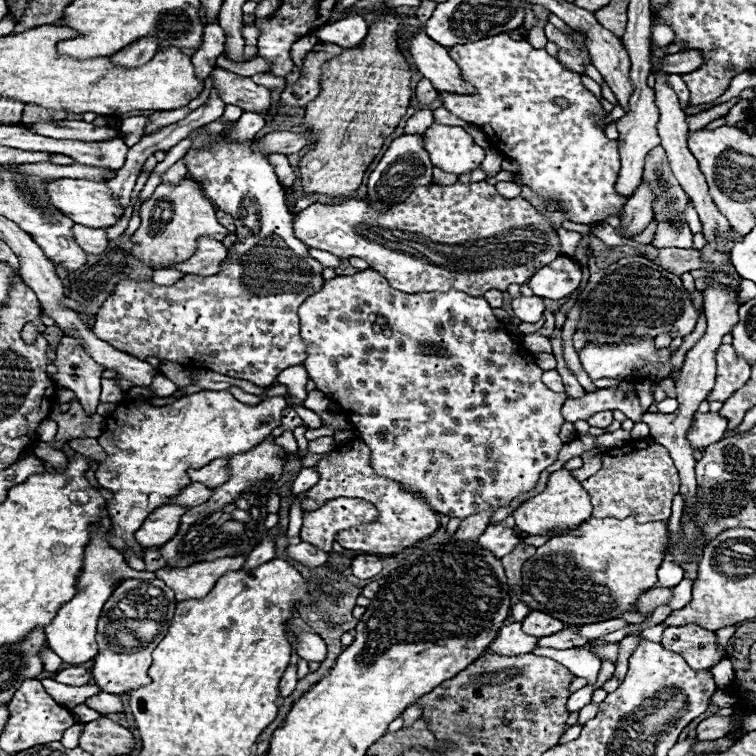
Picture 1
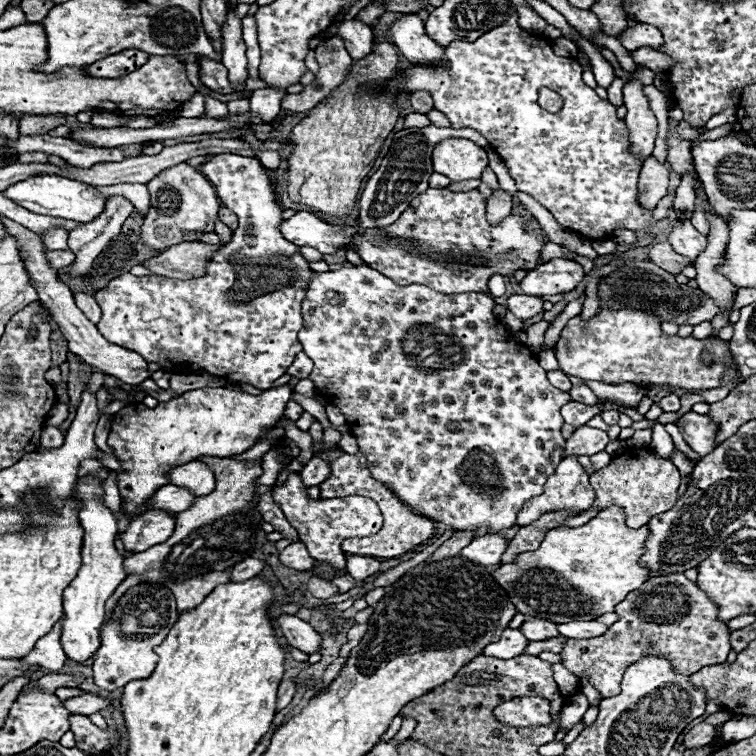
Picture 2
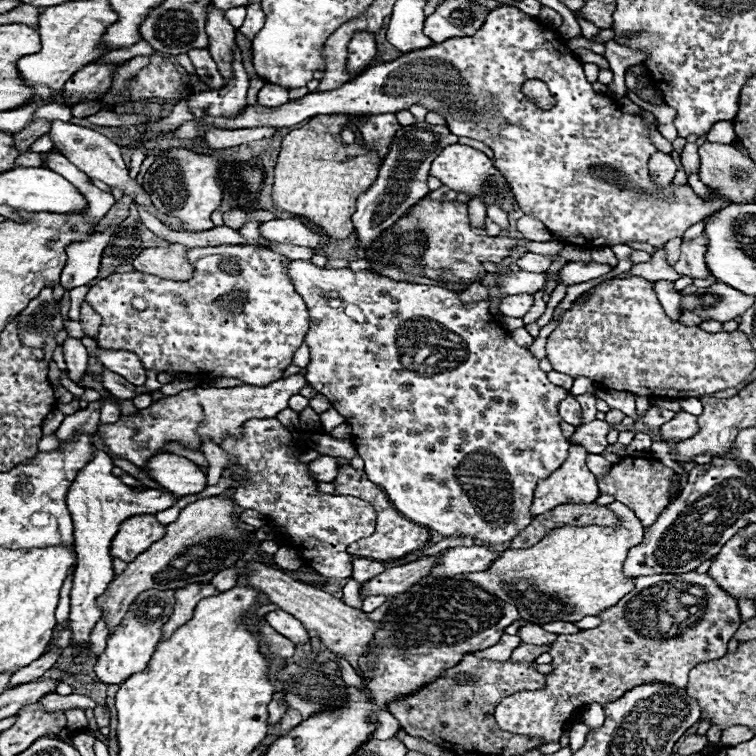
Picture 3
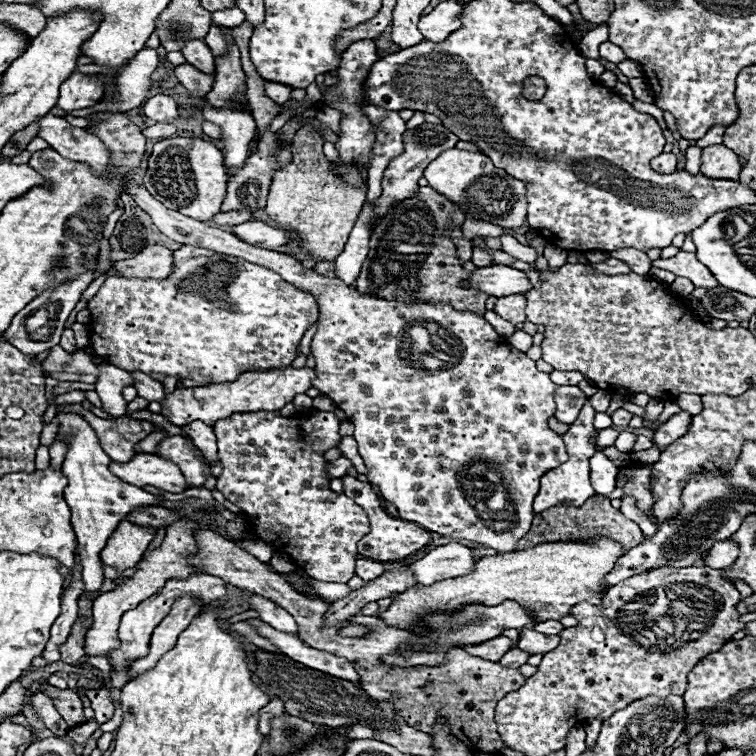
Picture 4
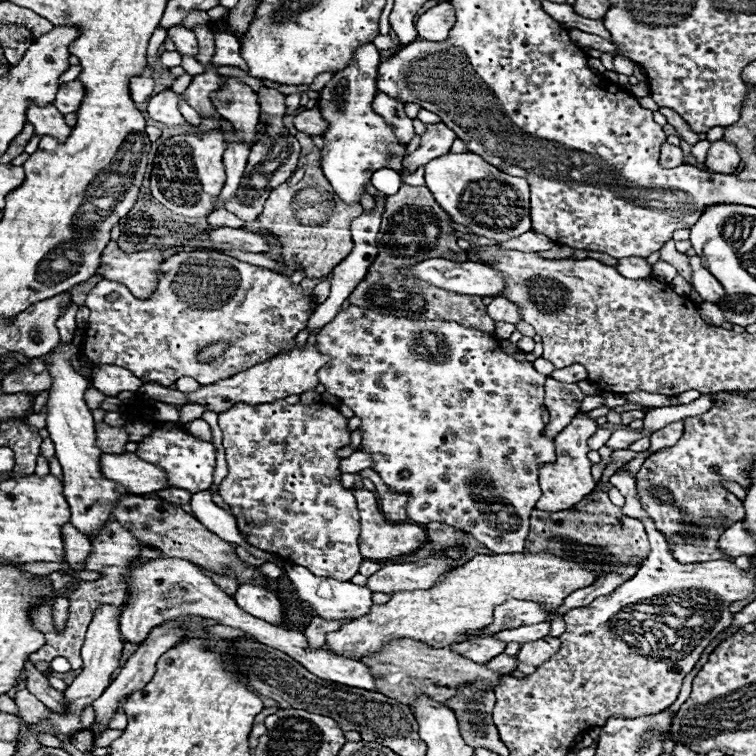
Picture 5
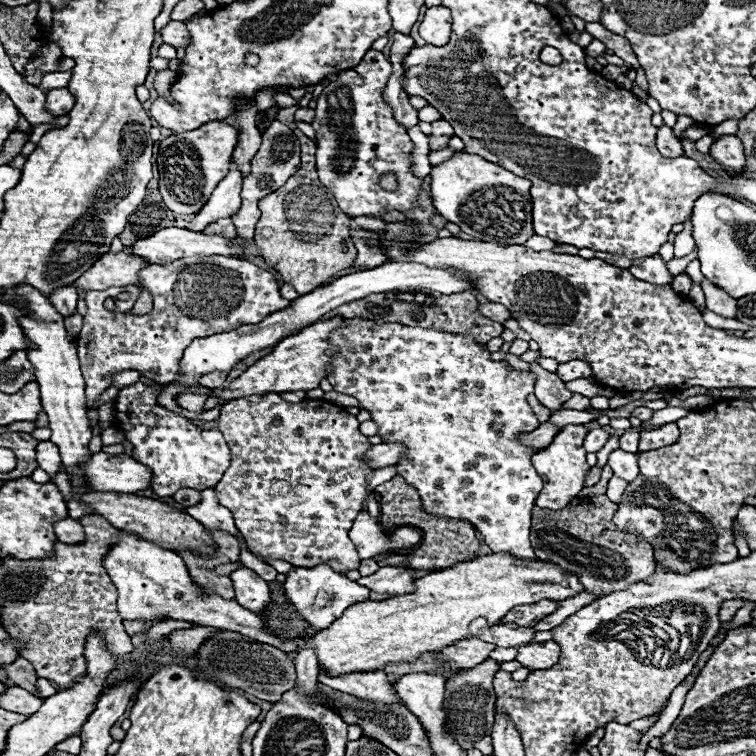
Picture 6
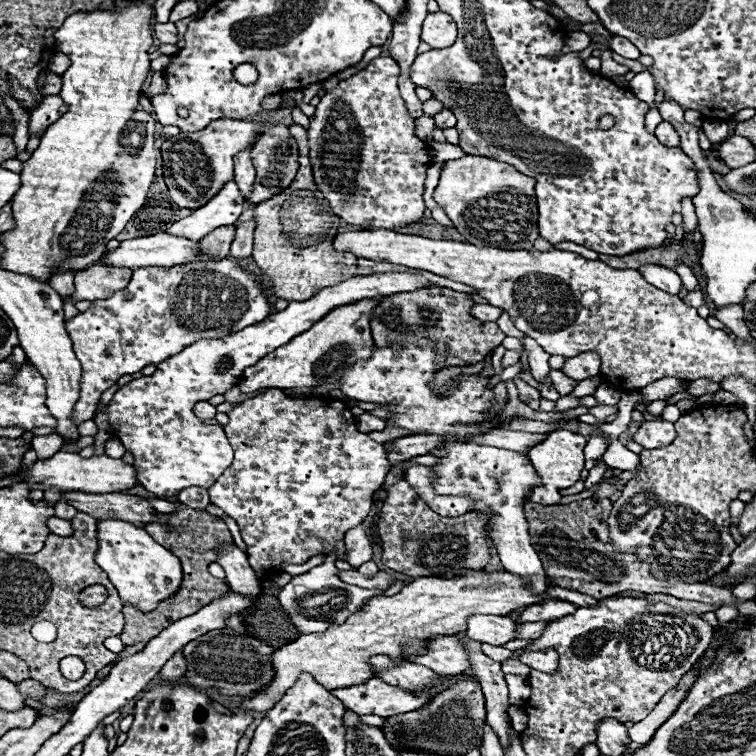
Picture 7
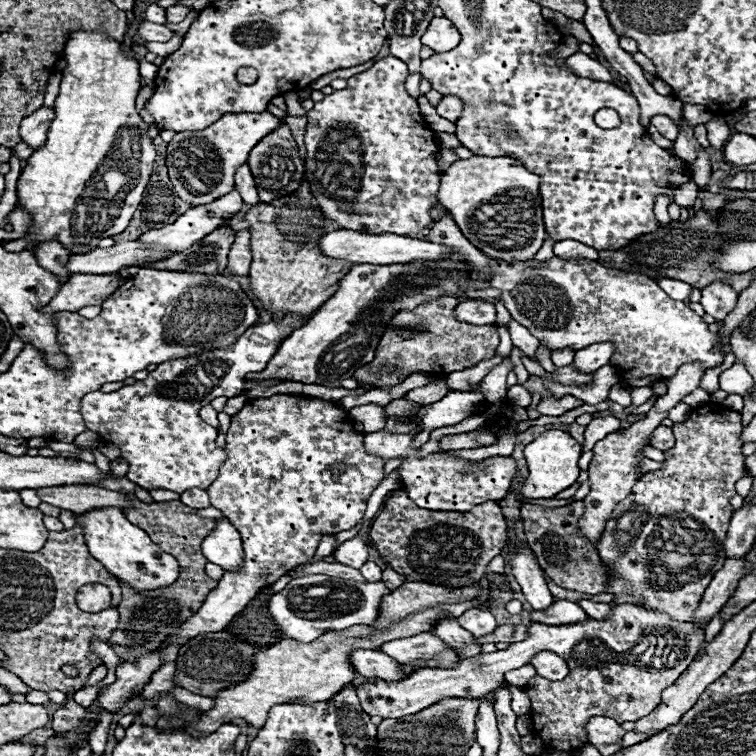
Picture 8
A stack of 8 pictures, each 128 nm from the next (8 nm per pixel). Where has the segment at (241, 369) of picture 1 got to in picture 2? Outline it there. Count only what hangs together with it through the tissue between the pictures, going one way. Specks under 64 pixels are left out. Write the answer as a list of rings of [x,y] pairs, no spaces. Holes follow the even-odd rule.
[[[260,88],[252,92],[250,98],[250,110],[260,116],[262,120],[276,118],[280,114],[280,102],[284,98],[284,92],[276,88]],[[222,154],[212,156],[200,166],[202,174],[216,188],[218,198],[238,216],[238,228],[232,240],[220,246],[208,260],[208,274],[194,280],[174,280],[160,276],[134,276],[130,272],[108,282],[106,288],[94,294],[102,308],[102,320],[96,324],[100,334],[122,348],[138,352],[146,362],[156,362],[162,370],[178,374],[208,372],[230,382],[246,382],[258,390],[268,390],[286,374],[294,356],[302,350],[298,332],[302,328],[302,298],[304,294],[282,294],[284,290],[306,290],[312,270],[298,254],[298,246],[284,240],[276,226],[282,222],[282,208],[276,204],[274,190],[258,158]]]

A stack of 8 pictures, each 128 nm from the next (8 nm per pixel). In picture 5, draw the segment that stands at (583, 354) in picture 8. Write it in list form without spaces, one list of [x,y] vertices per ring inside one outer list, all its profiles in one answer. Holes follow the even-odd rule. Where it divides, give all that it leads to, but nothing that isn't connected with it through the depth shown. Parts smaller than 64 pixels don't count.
[[[572,364],[572,366],[568,366],[568,368],[558,368],[558,370],[554,370],[550,376],[556,378],[556,380],[560,380],[560,382],[566,382],[566,384],[576,384],[576,382],[588,378],[586,368],[580,366],[580,364]]]

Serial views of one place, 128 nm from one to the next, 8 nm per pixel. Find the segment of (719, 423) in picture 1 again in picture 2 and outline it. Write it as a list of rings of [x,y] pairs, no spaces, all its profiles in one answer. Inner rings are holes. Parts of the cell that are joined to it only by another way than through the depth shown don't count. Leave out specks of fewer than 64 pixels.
[[[688,412],[684,414],[676,426],[680,428],[684,440],[690,444],[690,448],[700,456],[708,456],[716,444],[712,442],[714,434],[716,434],[716,426],[712,426],[712,420],[704,414],[696,414],[696,412]]]

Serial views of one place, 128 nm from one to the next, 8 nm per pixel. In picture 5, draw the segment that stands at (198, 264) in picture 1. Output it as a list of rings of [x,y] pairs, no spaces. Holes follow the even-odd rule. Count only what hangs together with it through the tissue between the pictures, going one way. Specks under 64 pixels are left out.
[[[110,240],[102,252],[102,262],[96,274],[104,280],[126,284],[138,300],[146,300],[156,290],[156,270],[160,262],[164,262],[164,256],[158,250],[124,252]]]

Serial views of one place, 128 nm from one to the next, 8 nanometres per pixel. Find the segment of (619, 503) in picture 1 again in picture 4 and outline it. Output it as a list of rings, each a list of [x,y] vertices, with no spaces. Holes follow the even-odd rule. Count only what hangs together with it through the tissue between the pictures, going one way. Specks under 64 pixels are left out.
[[[636,464],[636,466],[630,466],[630,468],[622,468],[620,472],[624,472],[624,474],[630,476],[630,480],[624,486],[624,494],[634,496],[636,502],[638,502],[638,506],[648,516],[652,516],[652,512],[650,512],[652,510],[652,502],[654,502],[654,498],[650,494],[650,472],[652,470],[648,470],[648,466]]]

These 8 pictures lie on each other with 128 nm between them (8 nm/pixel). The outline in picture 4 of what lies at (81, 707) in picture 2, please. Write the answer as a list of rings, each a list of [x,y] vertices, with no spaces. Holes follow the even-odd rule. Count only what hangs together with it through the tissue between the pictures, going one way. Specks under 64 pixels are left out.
[[[38,692],[38,694],[32,694],[28,700],[30,700],[30,704],[34,706],[36,716],[46,724],[48,730],[52,730],[57,737],[66,736],[69,727],[66,722],[60,718],[58,710],[52,706],[52,700],[50,700],[48,696],[44,696],[44,694]]]

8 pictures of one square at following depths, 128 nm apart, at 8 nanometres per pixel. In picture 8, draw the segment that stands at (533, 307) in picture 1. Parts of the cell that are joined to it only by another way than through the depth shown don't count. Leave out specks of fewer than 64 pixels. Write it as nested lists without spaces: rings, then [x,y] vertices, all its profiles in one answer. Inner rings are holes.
[[[466,300],[454,308],[454,314],[460,322],[474,326],[492,326],[496,324],[496,308],[484,300]]]

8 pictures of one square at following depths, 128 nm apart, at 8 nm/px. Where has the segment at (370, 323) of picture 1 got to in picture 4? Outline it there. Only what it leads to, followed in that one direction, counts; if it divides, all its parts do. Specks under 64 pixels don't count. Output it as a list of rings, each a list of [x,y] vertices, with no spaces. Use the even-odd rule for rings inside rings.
[[[46,114],[36,122],[40,124],[38,136],[44,138],[58,154],[78,162],[88,162],[96,174],[104,174],[104,168],[108,168],[108,152],[96,134],[86,132],[84,128],[74,130],[64,118],[54,114]],[[124,182],[122,190],[134,196],[136,204],[152,216],[154,224],[170,240],[270,268],[286,282],[308,290],[316,298],[320,316],[312,340],[312,354],[316,358],[316,382],[312,382],[312,386],[346,412],[348,420],[354,424],[352,436],[358,442],[360,456],[370,470],[370,484],[378,486],[380,494],[398,508],[400,518],[416,522],[430,532],[478,542],[500,554],[516,550],[518,540],[530,530],[534,516],[532,502],[538,494],[540,478],[568,460],[560,434],[548,428],[548,418],[554,416],[556,410],[552,398],[556,384],[548,374],[536,370],[534,360],[512,348],[510,342],[496,334],[478,314],[464,314],[452,310],[452,306],[402,304],[360,294],[354,286],[344,286],[336,278],[324,278],[314,270],[302,268],[302,264],[288,254],[248,246],[230,232],[168,210],[156,202],[144,186]],[[416,352],[428,352],[436,358],[456,358],[456,362],[448,362],[446,368],[440,370],[414,368],[406,356]],[[478,462],[484,462],[488,468],[470,468]]]

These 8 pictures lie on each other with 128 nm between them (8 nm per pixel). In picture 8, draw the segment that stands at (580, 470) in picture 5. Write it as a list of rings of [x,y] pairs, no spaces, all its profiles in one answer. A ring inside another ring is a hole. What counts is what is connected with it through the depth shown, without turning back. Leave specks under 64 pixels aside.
[[[546,430],[534,442],[524,448],[524,458],[528,462],[528,478],[522,484],[520,494],[526,498],[554,498],[558,492],[570,488],[578,474],[578,458],[582,454],[580,442],[576,442],[568,432]]]

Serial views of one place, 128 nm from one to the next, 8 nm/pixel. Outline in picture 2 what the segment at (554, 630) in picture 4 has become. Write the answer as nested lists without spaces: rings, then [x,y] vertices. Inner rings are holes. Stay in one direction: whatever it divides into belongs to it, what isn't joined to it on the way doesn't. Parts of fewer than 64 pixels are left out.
[[[596,620],[592,622],[568,622],[568,624],[560,624],[556,630],[566,636],[566,638],[594,638],[598,634],[602,634],[602,630],[606,628],[606,624],[600,624]]]

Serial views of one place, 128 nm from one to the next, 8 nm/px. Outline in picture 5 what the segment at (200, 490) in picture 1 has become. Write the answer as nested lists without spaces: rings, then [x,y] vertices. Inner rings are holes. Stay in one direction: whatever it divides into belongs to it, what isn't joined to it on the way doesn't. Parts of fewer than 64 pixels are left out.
[[[60,342],[46,358],[46,366],[48,372],[52,376],[52,386],[48,388],[48,402],[46,402],[46,422],[48,422],[48,432],[50,438],[56,446],[56,458],[62,464],[64,470],[64,496],[70,504],[70,512],[72,512],[72,524],[88,534],[92,538],[92,534],[96,534],[96,530],[100,530],[100,526],[104,524],[104,520],[110,518],[110,510],[114,506],[114,502],[128,494],[126,490],[120,490],[120,486],[116,486],[116,482],[108,482],[106,478],[100,478],[100,450],[94,446],[96,442],[96,432],[94,432],[94,420],[90,414],[90,408],[84,402],[84,392],[90,388],[90,382],[76,374],[76,370],[72,368],[72,360],[76,358],[78,348],[68,342]]]

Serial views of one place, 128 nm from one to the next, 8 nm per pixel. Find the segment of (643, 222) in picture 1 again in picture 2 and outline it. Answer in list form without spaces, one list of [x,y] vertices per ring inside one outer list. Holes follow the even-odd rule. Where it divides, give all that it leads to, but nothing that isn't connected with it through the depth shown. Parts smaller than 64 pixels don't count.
[[[648,156],[646,162],[642,164],[642,172],[640,172],[640,182],[638,182],[638,190],[640,190],[640,204],[648,210],[656,208],[656,204],[660,202],[662,196],[666,196],[668,190],[668,182],[670,182],[670,168],[668,164],[656,162],[654,156]]]

